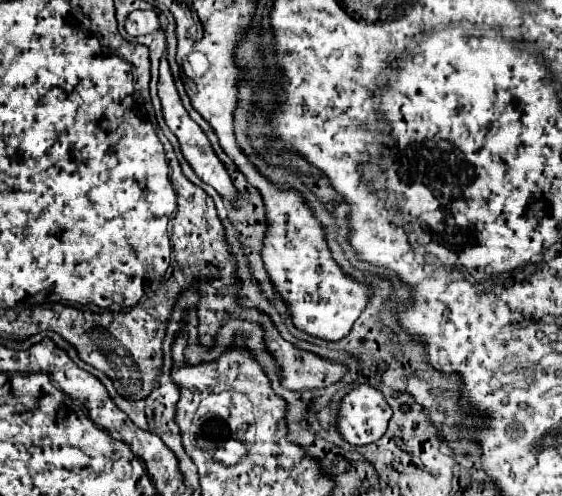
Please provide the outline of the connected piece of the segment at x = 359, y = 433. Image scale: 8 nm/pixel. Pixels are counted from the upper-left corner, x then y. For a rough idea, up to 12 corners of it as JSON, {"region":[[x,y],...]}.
{"region":[[364,383],[343,396],[337,430],[351,446],[385,434],[391,406]]}

